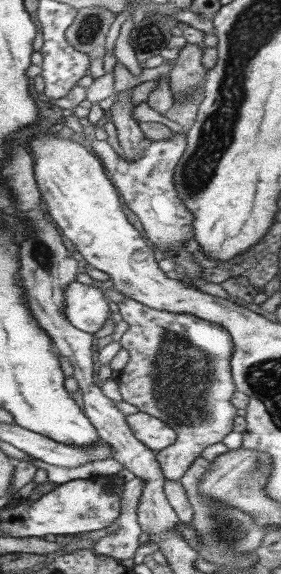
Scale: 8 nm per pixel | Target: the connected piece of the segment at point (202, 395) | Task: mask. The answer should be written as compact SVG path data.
M113 287L103 291L103 295L118 304L120 315L129 325L119 341L121 347L127 349L130 355L130 360L117 377L122 400L138 407L140 412L158 417L176 431L175 442L157 452L155 457L165 479L178 481L203 449L222 441L234 431L234 417L238 415L238 408L231 402L236 390L230 365L234 351L232 337L227 329L218 323L204 321L190 313L168 313L152 309L113 291Z

